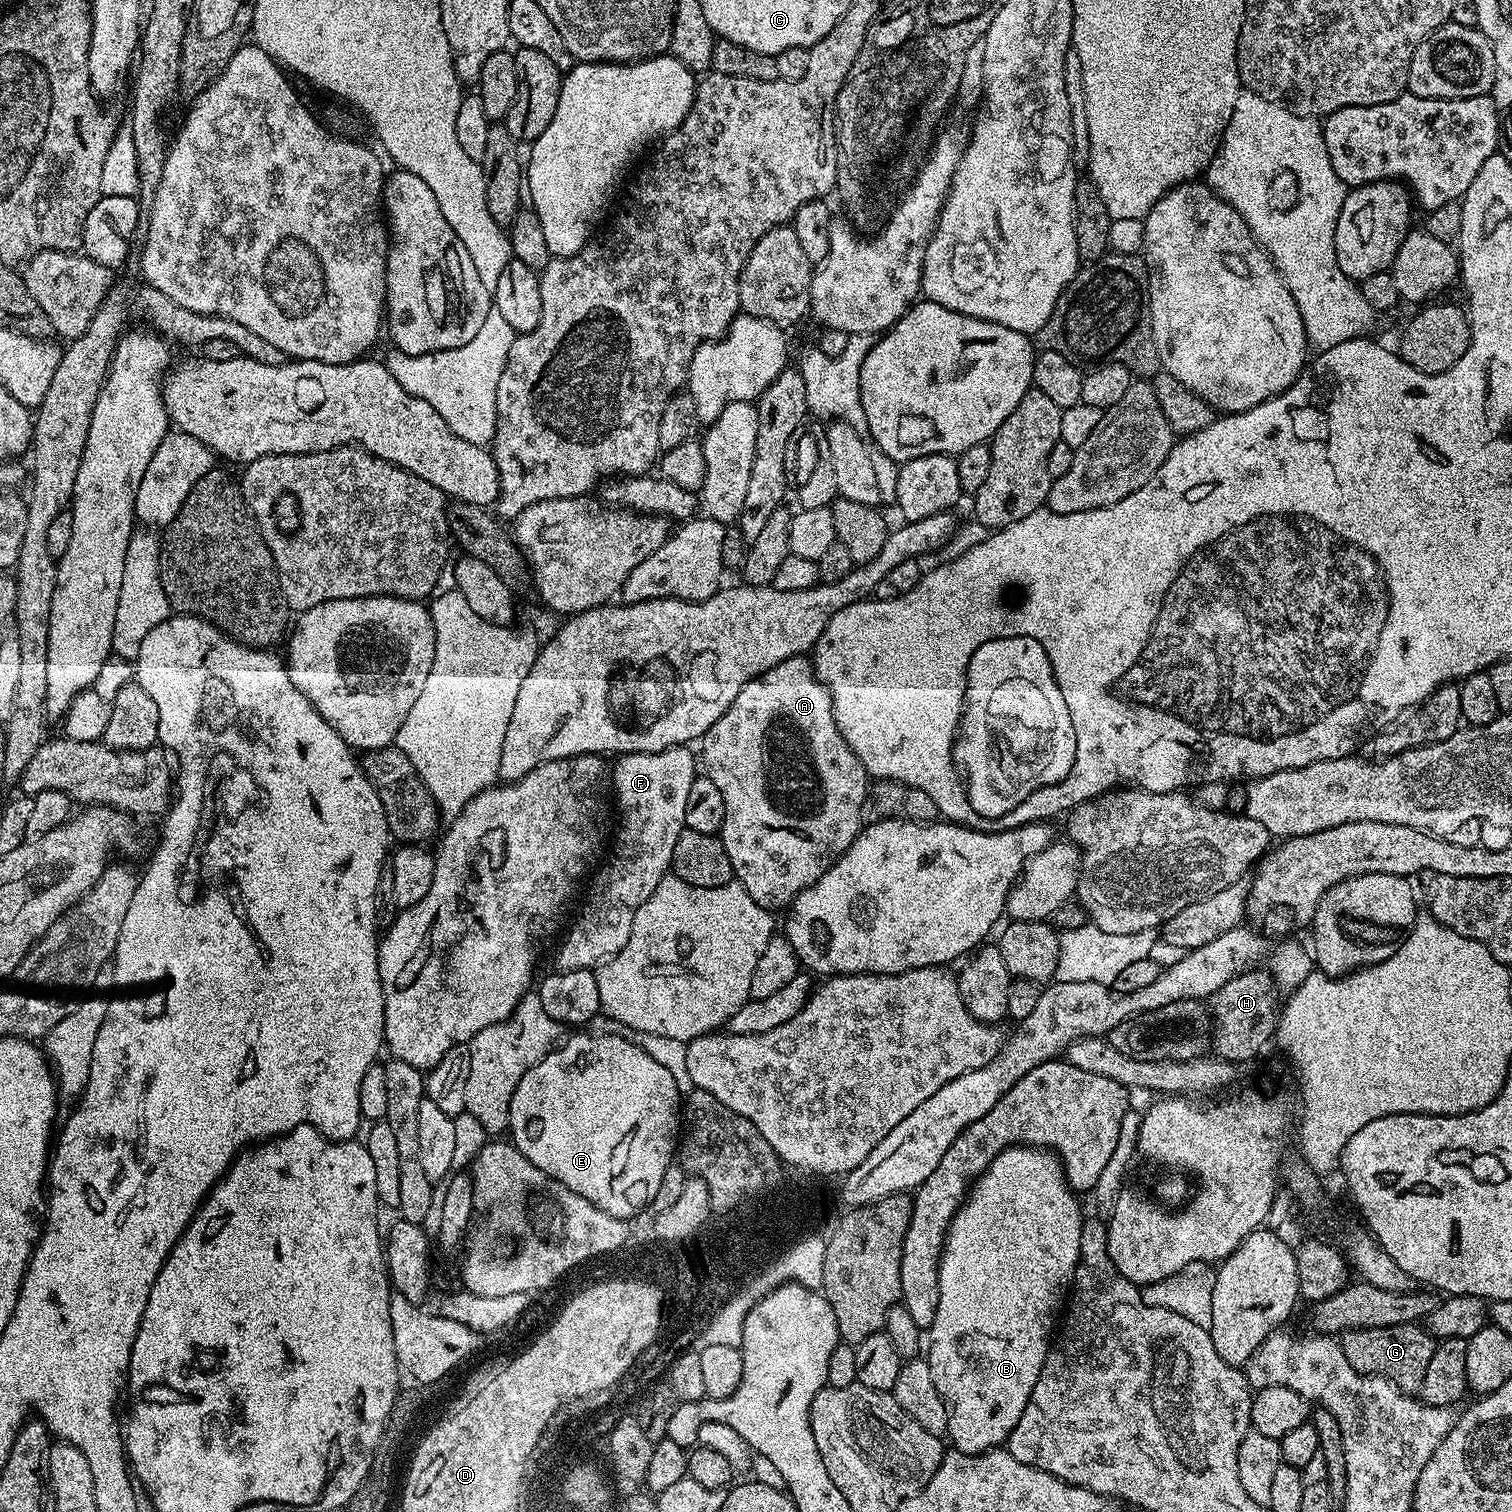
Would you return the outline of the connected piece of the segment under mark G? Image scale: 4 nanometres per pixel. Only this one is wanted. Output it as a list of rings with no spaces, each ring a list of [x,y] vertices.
[[[1419,1323],[1399,1324],[1393,1328],[1354,1328],[1339,1337],[1346,1362],[1363,1376],[1381,1376],[1394,1387],[1409,1394],[1419,1393],[1426,1378],[1437,1341]]]

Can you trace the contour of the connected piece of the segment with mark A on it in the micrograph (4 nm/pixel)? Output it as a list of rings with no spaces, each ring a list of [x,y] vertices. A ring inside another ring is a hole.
[[[807,655],[791,656],[786,658],[786,662],[778,662],[778,666],[774,666],[750,682],[746,682],[746,686],[742,686],[738,698],[734,698],[734,702],[730,704],[730,710],[726,710],[726,714],[722,714],[722,718],[718,718],[718,722],[714,722],[714,726],[710,726],[710,730],[702,737],[703,744],[703,771],[717,784],[718,790],[722,790],[722,799],[726,802],[726,818],[718,835],[726,846],[726,854],[730,854],[733,877],[743,886],[746,894],[750,894],[750,898],[754,898],[754,902],[758,902],[758,906],[769,910],[787,909],[793,898],[803,888],[809,888],[811,884],[818,882],[818,878],[822,878],[822,874],[826,874],[826,870],[834,863],[836,857],[842,855],[851,846],[862,827],[860,822],[862,802],[870,799],[868,771],[864,769],[862,762],[858,762],[854,750],[850,750],[850,746],[846,746],[846,738],[842,738],[842,734],[834,722],[830,694],[824,683],[817,678],[816,671],[812,669],[811,659]]]

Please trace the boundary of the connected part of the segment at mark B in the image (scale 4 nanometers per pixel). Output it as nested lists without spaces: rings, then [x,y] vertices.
[[[1017,1146],[1002,1150],[994,1158],[994,1162],[990,1162],[988,1169],[976,1179],[963,1204],[948,1224],[948,1233],[944,1237],[939,1260],[940,1289],[937,1313],[934,1314],[934,1322],[926,1332],[926,1359],[930,1366],[930,1374],[934,1378],[934,1386],[938,1386],[938,1394],[946,1406],[947,1439],[950,1444],[952,1440],[951,1447],[955,1451],[965,1452],[971,1456],[976,1456],[979,1452],[990,1452],[993,1448],[1001,1447],[1014,1430],[1014,1426],[1018,1426],[1018,1418],[1022,1418],[1022,1410],[1026,1410],[1026,1402],[1034,1390],[1034,1382],[1038,1382],[1038,1374],[1042,1374],[1042,1366],[1048,1357],[1050,1337],[1057,1327],[1066,1293],[1071,1289],[1072,1279],[1080,1261],[1080,1239],[1085,1221],[1081,1216],[1080,1203],[1077,1193],[1068,1186],[1061,1161],[1051,1151]]]

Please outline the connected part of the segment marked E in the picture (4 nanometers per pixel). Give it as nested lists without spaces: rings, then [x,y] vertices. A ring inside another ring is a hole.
[[[588,1030],[577,1031],[580,1032],[577,1036],[553,1047],[522,1074],[522,1082],[518,1082],[510,1104],[508,1132],[511,1143],[536,1167],[537,1173],[570,1186],[574,1194],[582,1194],[598,1210],[631,1221],[632,1216],[651,1205],[666,1168],[677,1155],[682,1089],[674,1082],[670,1070],[657,1066],[635,1039],[584,1031]]]

